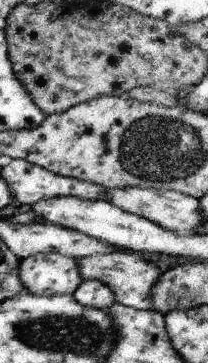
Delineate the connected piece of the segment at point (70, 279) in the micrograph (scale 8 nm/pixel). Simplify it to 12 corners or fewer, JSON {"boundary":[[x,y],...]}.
{"boundary":[[73,257],[20,259],[22,286],[37,296],[72,295],[83,282]]}

